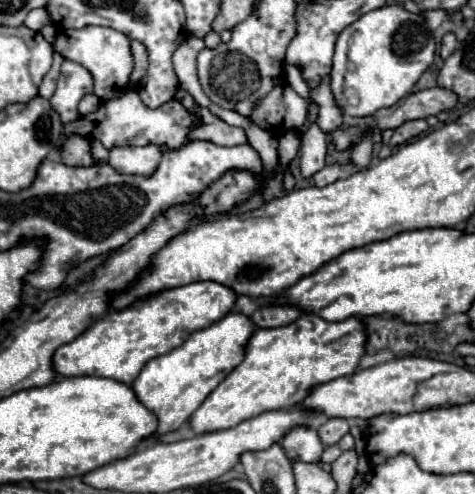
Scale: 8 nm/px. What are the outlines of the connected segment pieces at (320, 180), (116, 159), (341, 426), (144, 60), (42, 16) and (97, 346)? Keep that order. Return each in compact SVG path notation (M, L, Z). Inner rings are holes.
M348 163L348 165L326 165L322 171L318 171L314 175L314 183L316 183L316 187L326 187L338 179L350 177L354 171L356 171L356 167L352 163Z
M154 145L146 147L112 147L110 165L122 175L142 175L150 177L160 163L162 151Z
M338 417L328 419L326 423L322 423L322 425L316 429L316 433L320 435L320 439L322 439L324 445L336 445L348 431L350 431L348 421L346 421L346 419L338 419Z
M132 41L130 43L130 49L132 49L132 57L134 57L134 69L132 69L128 87L134 89L136 83L144 77L144 73L148 69L148 53L146 53L146 47L140 41Z
M32 9L24 21L24 25L28 29L34 29L34 31L40 31L44 25L50 25L50 15L44 11L44 9Z
M200 281L170 291L160 291L148 301L138 301L124 311L108 311L74 341L56 349L52 369L56 375L98 375L130 385L146 361L182 345L198 329L220 321L236 303L236 293L214 281Z

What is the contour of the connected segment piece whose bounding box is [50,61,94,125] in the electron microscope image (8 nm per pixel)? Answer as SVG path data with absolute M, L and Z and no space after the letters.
M64 61L58 79L58 89L50 99L52 109L60 115L64 125L80 117L78 103L84 95L92 93L92 89L94 89L92 75L82 65L76 65L74 61Z

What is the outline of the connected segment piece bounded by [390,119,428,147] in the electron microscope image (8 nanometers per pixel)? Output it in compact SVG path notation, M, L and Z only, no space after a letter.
M418 119L418 121L408 121L404 123L402 127L398 127L390 139L390 145L396 147L396 145L402 145L414 137L418 137L420 133L424 133L428 129L428 123L424 119Z

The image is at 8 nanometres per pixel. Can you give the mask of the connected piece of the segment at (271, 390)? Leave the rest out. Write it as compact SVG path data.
M302 313L298 321L276 327L276 329L256 329L254 335L248 339L244 349L244 359L234 371L206 397L206 401L190 415L188 425L194 433L208 433L208 431L222 431L238 425L244 419L256 417L264 411L272 409L290 409L302 399L308 397L308 393L322 383L328 383L332 379L350 375L356 371L356 365L366 349L362 349L362 323L356 317L350 317L346 321L330 323L314 313Z

